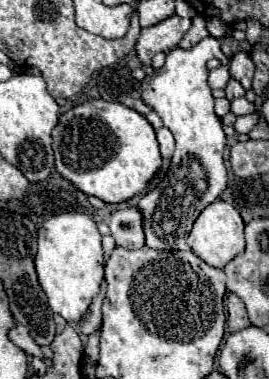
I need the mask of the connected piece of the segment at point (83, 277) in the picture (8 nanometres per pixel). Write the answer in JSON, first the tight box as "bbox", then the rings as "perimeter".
{"bbox":[35,213,103,321],"perimeter":[[[59,213],[49,217],[37,231],[37,253],[35,253],[35,271],[41,289],[47,295],[49,307],[53,313],[59,313],[65,321],[81,321],[89,311],[93,297],[99,293],[99,285],[103,281],[103,249],[101,235],[97,231],[95,221],[85,213]]]}

